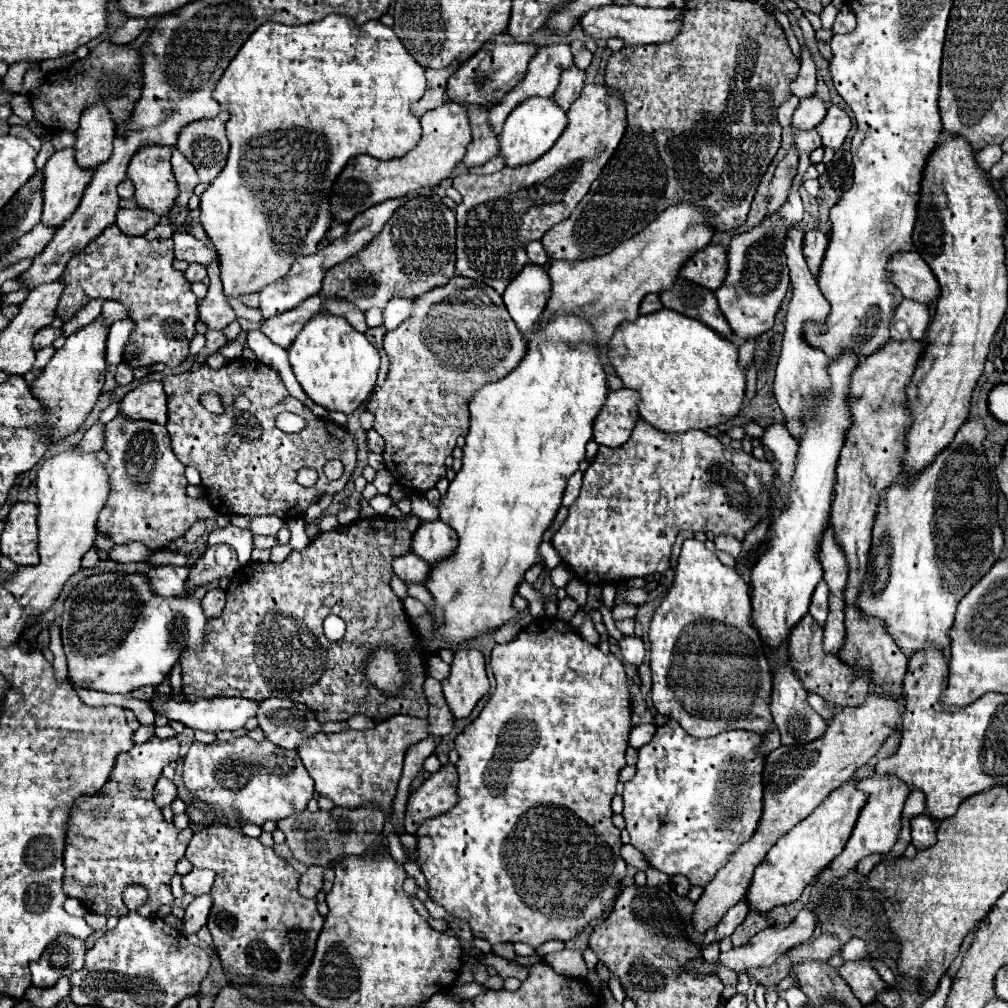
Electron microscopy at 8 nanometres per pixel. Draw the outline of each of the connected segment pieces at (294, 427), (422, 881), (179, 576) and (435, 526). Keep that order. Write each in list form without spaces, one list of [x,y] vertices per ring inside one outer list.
[[[283,412],[277,416],[276,426],[283,432],[292,434],[300,432],[306,426],[306,421],[293,413]]]
[[[408,858],[403,864],[403,868],[406,870],[408,876],[412,876],[416,880],[419,888],[428,891],[428,885],[425,876],[422,874],[420,867],[415,861]]]
[[[158,566],[148,572],[152,576],[152,590],[164,596],[180,596],[188,590],[188,566]]]
[[[442,520],[422,522],[412,538],[412,552],[420,556],[428,566],[436,566],[444,558],[452,556],[458,546],[458,534]]]

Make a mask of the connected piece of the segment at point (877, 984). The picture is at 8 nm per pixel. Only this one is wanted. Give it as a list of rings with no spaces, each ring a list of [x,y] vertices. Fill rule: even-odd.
[[[856,960],[856,962],[846,962],[840,968],[840,976],[848,982],[856,998],[864,1004],[870,1004],[876,1000],[880,992],[890,990],[890,986],[880,978],[876,968],[872,966],[870,960]]]

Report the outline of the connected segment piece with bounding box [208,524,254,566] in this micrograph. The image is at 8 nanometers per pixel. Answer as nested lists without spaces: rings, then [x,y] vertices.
[[[230,524],[226,528],[212,530],[210,536],[208,536],[208,544],[210,546],[212,544],[222,544],[222,542],[230,544],[236,550],[236,554],[238,554],[238,562],[242,566],[246,566],[250,562],[250,554],[252,554],[252,548],[254,548],[252,538],[254,538],[254,534],[248,528],[242,530],[242,528],[236,528],[236,526]]]

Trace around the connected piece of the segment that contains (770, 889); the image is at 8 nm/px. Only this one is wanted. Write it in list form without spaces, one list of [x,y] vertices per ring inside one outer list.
[[[852,776],[840,788],[832,790],[810,816],[806,816],[800,824],[796,824],[790,832],[786,832],[780,838],[780,842],[776,842],[770,848],[764,862],[756,868],[746,898],[750,908],[770,912],[778,904],[794,902],[802,894],[802,890],[812,882],[812,878],[844,850],[856,826],[860,810],[866,806],[866,802],[868,794],[858,790],[858,776]]]

